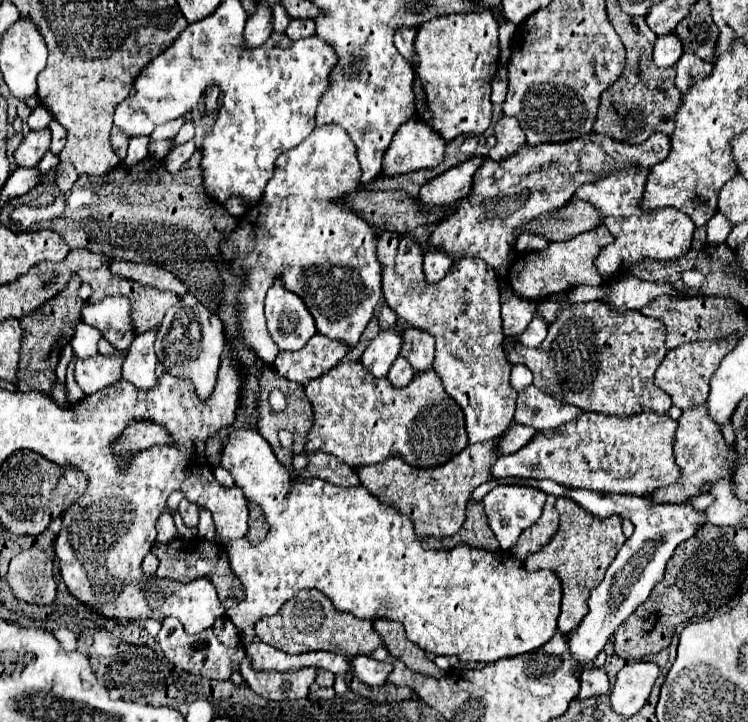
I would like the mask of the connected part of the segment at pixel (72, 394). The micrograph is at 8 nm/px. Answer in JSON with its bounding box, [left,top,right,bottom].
[66,356,85,404]

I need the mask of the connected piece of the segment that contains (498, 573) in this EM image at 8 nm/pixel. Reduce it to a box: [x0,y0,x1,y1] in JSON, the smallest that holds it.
[222,430,562,664]

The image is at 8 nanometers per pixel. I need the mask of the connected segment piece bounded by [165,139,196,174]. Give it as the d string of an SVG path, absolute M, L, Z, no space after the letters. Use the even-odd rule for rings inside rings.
M193 139L172 149L165 158L166 170L171 174L177 173L182 165L190 159L195 150L196 146Z

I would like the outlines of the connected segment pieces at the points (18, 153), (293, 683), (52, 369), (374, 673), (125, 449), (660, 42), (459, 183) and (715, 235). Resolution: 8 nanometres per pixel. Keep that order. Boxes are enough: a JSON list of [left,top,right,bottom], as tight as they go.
[[14,128,50,168],[240,658,316,700],[16,276,82,392],[352,656,392,686],[114,420,172,470],[654,34,682,68],[420,156,484,208],[706,212,732,244]]

